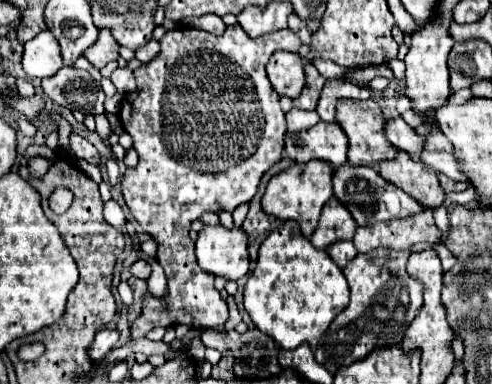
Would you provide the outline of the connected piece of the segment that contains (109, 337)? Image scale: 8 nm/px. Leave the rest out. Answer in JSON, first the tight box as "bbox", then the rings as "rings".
{"bbox":[90,329,118,361],"rings":[[[112,329],[98,331],[94,343],[90,345],[90,359],[100,361],[110,349],[114,349],[116,341],[118,341],[118,331],[112,331]]]}

